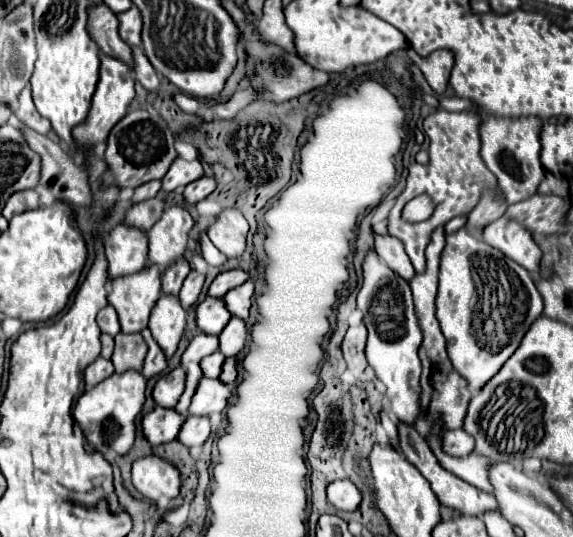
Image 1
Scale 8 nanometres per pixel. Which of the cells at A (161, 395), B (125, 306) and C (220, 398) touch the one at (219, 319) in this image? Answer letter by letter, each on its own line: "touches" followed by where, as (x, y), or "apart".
A: apart
B: apart
C: apart

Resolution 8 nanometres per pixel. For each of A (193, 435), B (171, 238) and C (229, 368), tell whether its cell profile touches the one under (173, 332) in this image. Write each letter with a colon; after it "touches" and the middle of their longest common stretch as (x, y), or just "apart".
A: apart
B: apart
C: apart

